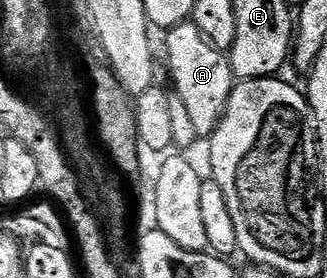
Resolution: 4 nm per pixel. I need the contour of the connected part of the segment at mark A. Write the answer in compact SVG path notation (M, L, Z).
M191 20L168 30L164 38L165 58L169 61L169 74L173 77L174 88L177 89L176 97L183 100L198 139L208 139L210 134L217 131L217 125L221 122L225 105L235 85L229 59L205 39L203 32L199 32L199 28Z

